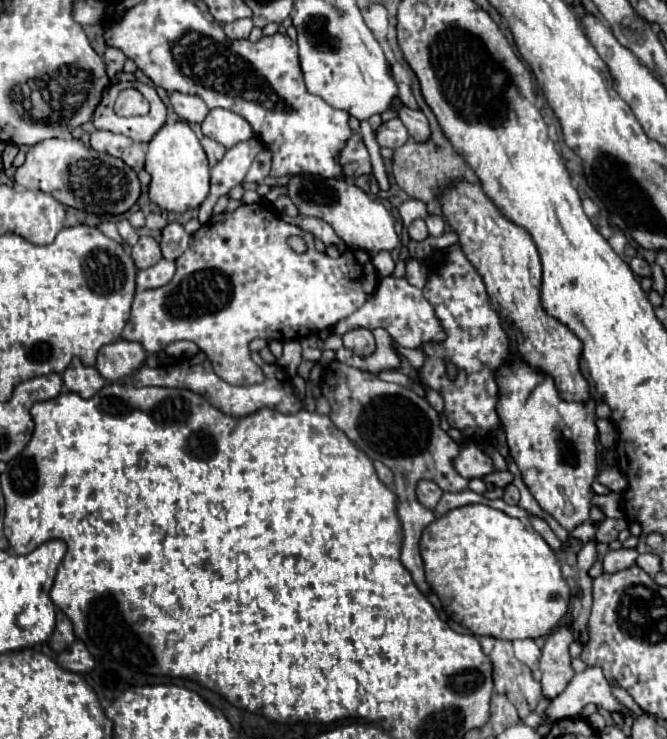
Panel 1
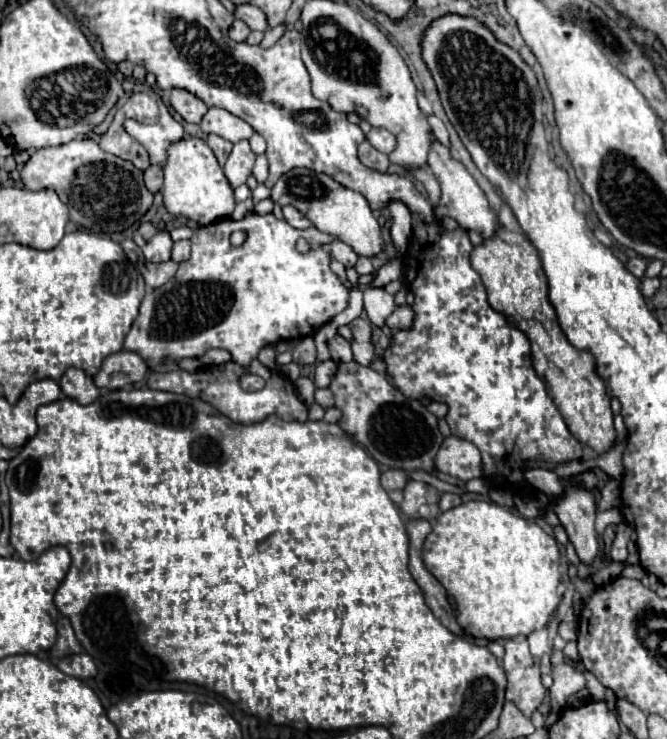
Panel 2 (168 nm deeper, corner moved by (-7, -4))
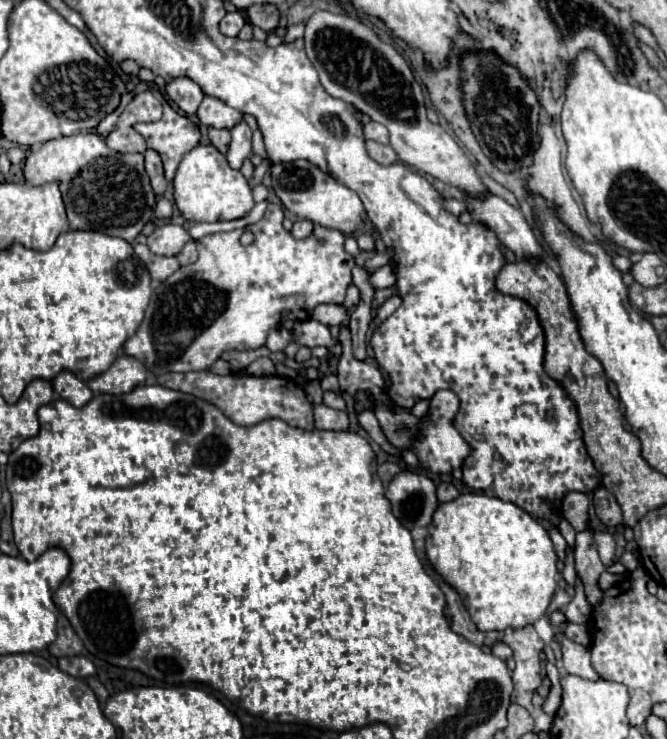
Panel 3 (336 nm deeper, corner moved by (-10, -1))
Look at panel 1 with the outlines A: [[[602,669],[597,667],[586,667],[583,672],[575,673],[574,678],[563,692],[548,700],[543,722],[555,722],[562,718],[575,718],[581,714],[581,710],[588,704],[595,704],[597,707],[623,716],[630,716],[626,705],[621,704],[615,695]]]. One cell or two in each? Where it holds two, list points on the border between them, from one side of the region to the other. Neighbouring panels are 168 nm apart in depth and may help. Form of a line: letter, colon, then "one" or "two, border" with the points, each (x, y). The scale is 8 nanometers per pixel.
A: one

